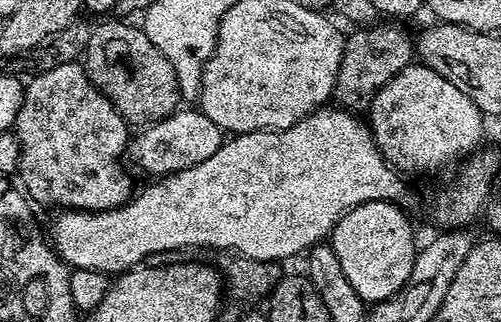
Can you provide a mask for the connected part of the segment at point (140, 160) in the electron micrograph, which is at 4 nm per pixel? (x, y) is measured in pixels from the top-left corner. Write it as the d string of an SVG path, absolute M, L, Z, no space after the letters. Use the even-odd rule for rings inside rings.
M180 108L178 111L170 113L164 121L157 121L146 126L147 129L139 138L134 138L130 146L130 156L135 156L135 161L147 173L154 175L166 175L185 171L189 167L197 167L197 163L205 163L209 155L213 155L225 140L224 130L213 123L198 108Z

